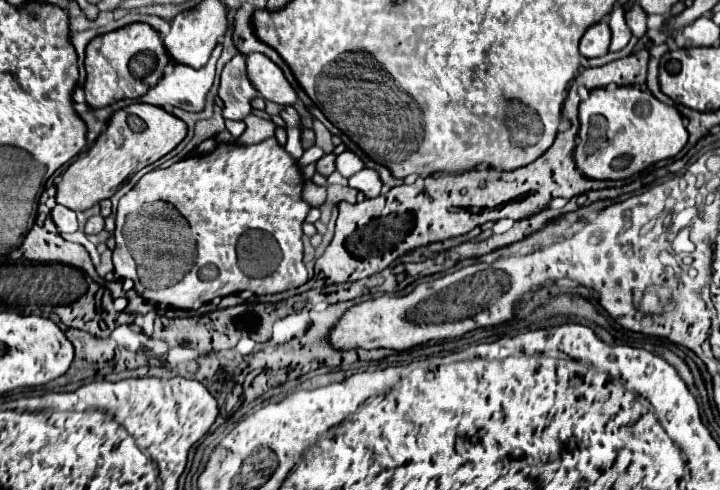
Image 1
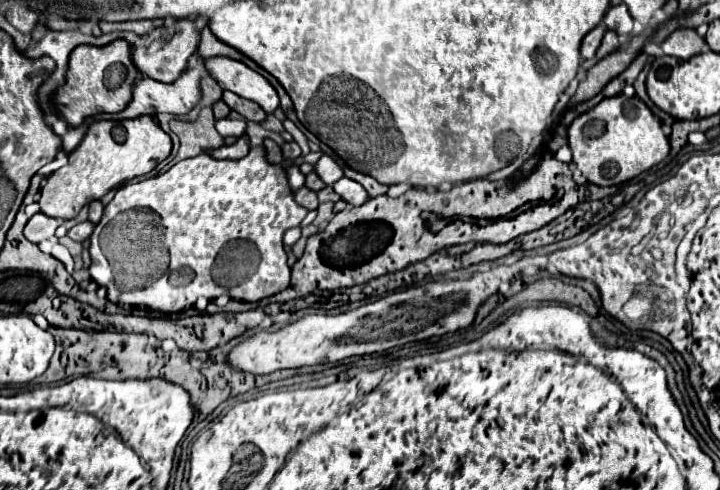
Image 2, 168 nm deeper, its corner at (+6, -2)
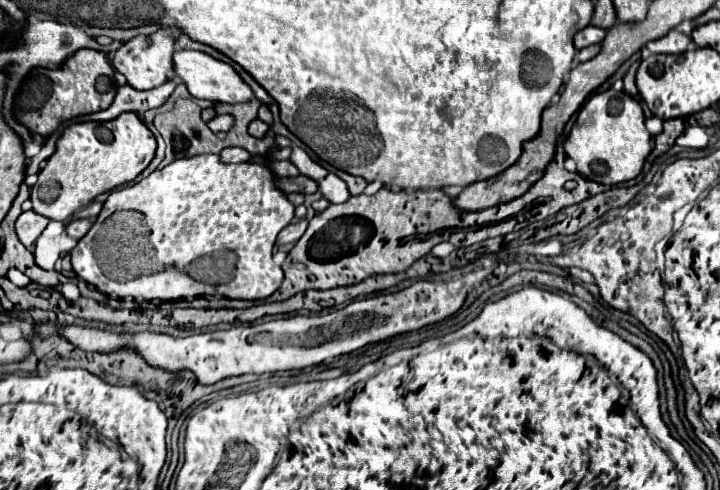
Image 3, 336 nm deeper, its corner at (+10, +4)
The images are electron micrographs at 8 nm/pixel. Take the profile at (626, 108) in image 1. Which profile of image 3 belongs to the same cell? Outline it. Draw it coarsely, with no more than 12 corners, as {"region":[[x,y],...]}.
{"region":[[599,91],[563,143],[579,175],[635,179],[651,153],[641,105]]}

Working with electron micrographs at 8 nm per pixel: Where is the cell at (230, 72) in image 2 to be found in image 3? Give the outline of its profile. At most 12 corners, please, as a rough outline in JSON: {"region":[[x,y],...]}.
{"region":[[177,49],[173,67],[191,97],[243,103],[251,89],[227,63]]}

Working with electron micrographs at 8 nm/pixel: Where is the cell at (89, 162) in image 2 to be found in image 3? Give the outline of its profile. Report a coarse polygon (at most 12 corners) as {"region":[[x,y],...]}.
{"region":[[135,113],[69,125],[31,191],[35,213],[65,221],[97,195],[133,181],[157,143]]}

